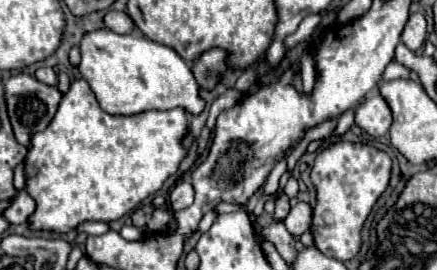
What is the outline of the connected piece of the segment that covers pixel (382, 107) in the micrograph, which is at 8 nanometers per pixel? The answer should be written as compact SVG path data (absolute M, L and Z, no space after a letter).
M379 94L365 96L365 100L355 108L355 124L373 138L387 134L391 126L391 110L387 102Z

